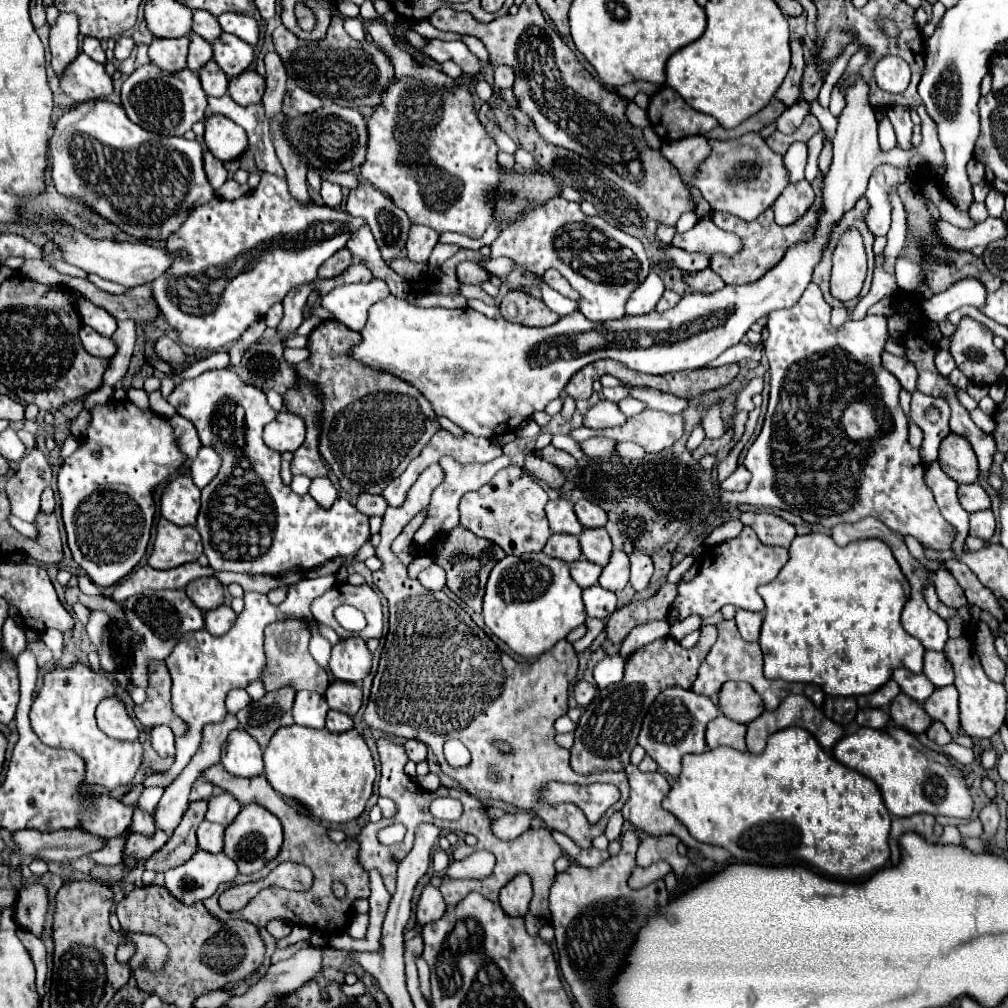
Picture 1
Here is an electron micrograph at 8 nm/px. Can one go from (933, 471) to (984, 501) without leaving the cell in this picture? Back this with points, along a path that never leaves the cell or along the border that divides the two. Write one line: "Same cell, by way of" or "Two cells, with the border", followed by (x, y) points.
Two cells, with the border (959, 485), (957, 493), (960, 499), (960, 504), (962, 505), (962, 508), (966, 510), (966, 512), (969, 512), (969, 514)

